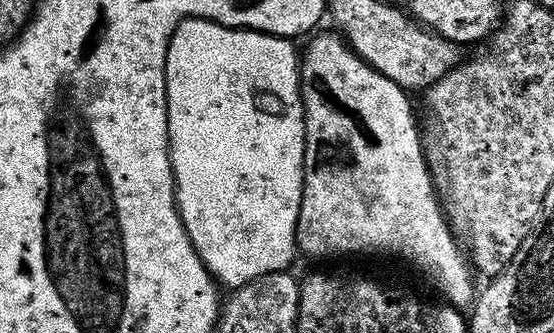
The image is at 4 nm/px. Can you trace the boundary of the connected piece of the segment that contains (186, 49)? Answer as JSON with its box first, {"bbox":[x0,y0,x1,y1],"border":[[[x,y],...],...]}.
{"bbox":[165,18,306,289],"border":[[[186,18],[185,22],[178,27],[173,39],[169,42],[169,52],[167,53],[167,69],[165,70],[165,80],[167,81],[167,97],[169,98],[169,154],[173,156],[173,178],[177,181],[177,208],[181,211],[181,220],[187,229],[187,233],[193,242],[193,248],[199,253],[199,257],[204,261],[206,269],[213,274],[222,288],[236,289],[246,287],[248,283],[254,283],[257,279],[262,279],[264,275],[279,275],[290,270],[293,258],[298,258],[297,249],[297,226],[299,225],[299,209],[303,205],[303,189],[305,188],[305,116],[306,100],[303,98],[303,88],[301,85],[302,64],[299,62],[298,44],[291,39],[280,39],[278,35],[265,35],[261,31],[246,31],[236,27],[227,27],[223,23],[210,23],[208,19]]]}

